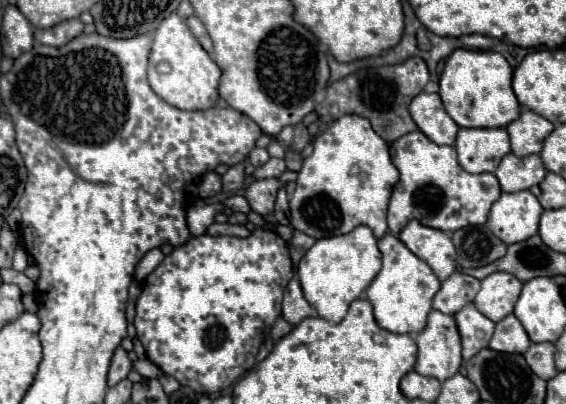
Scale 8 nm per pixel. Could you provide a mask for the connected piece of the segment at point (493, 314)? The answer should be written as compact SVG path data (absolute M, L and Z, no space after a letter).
M493 272L481 280L481 290L477 292L473 304L489 320L499 322L513 312L521 286L523 284L509 272Z

